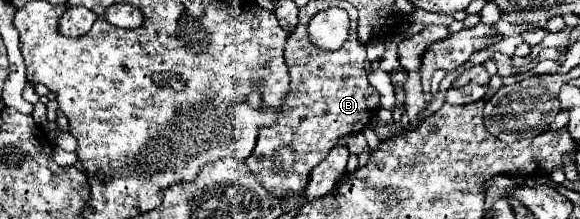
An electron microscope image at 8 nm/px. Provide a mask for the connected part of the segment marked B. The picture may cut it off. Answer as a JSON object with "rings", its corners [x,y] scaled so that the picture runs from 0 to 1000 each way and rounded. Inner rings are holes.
{"rings":[[[526,123],[502,132],[491,215],[502,406],[495,425],[495,461],[488,470],[488,534],[478,553],[478,571],[450,589],[443,662],[426,726],[426,753],[440,817],[447,817],[447,836],[471,900],[488,909],[522,881],[533,781],[564,717],[564,699],[581,662],[581,644],[640,571],[643,525],[653,489],[653,416],[643,406],[633,370],[629,269],[629,215],[619,205],[612,151],[605,151],[598,196],[578,242],[550,242],[536,205]],[[484,662],[502,662],[512,699],[512,735],[498,790],[474,790],[464,753],[471,689]]]}

